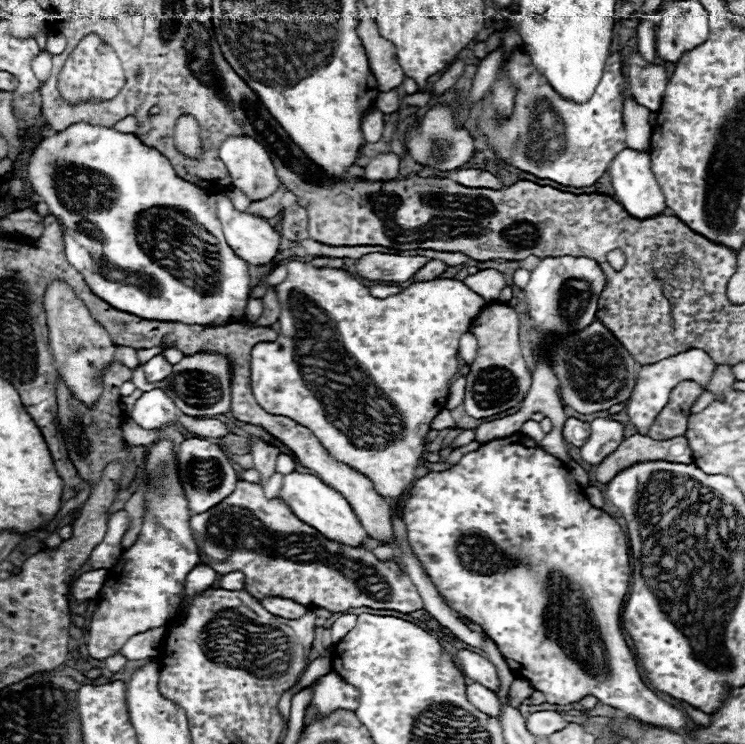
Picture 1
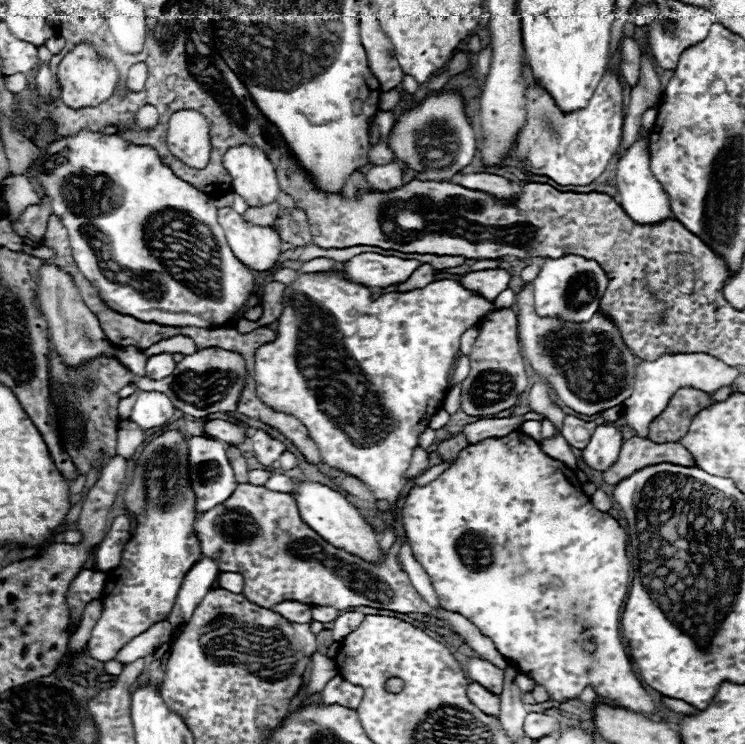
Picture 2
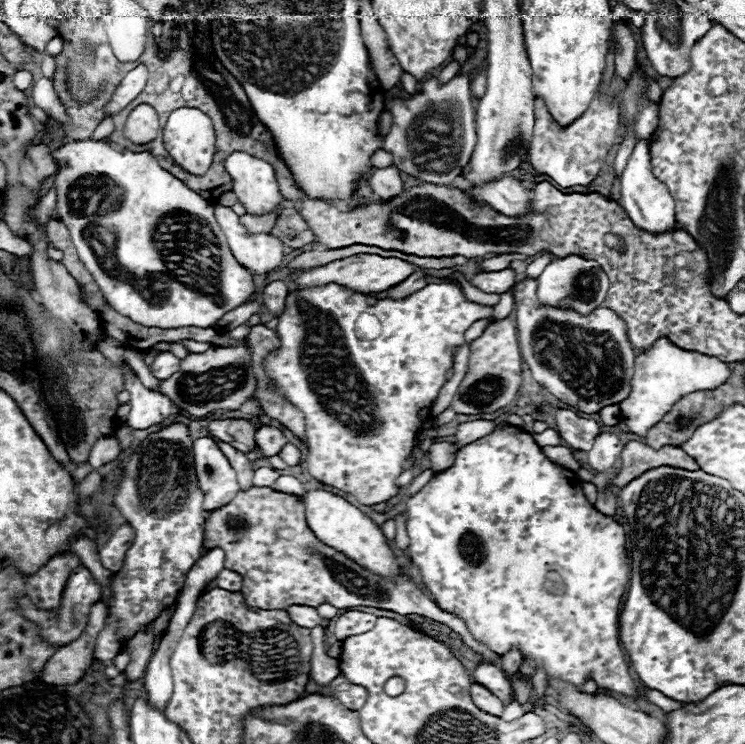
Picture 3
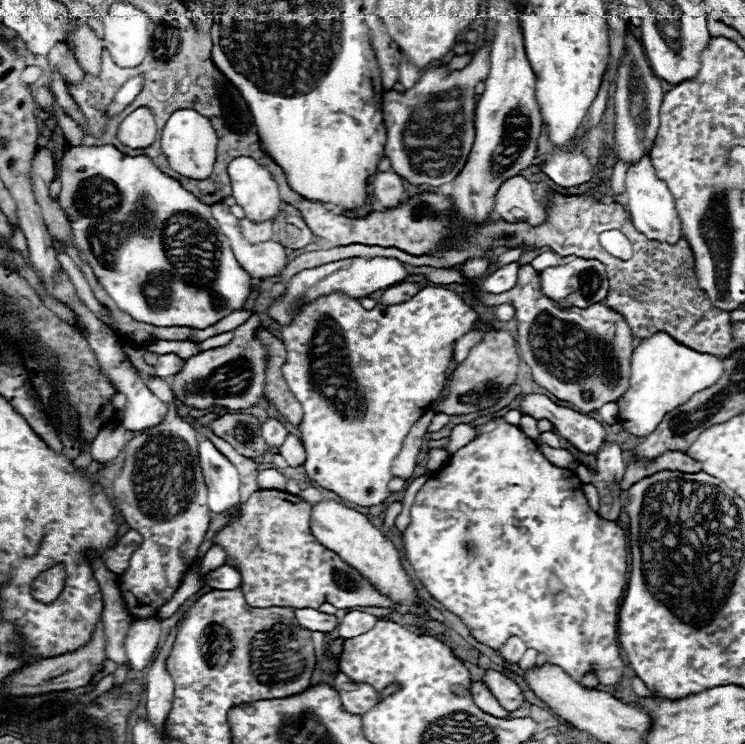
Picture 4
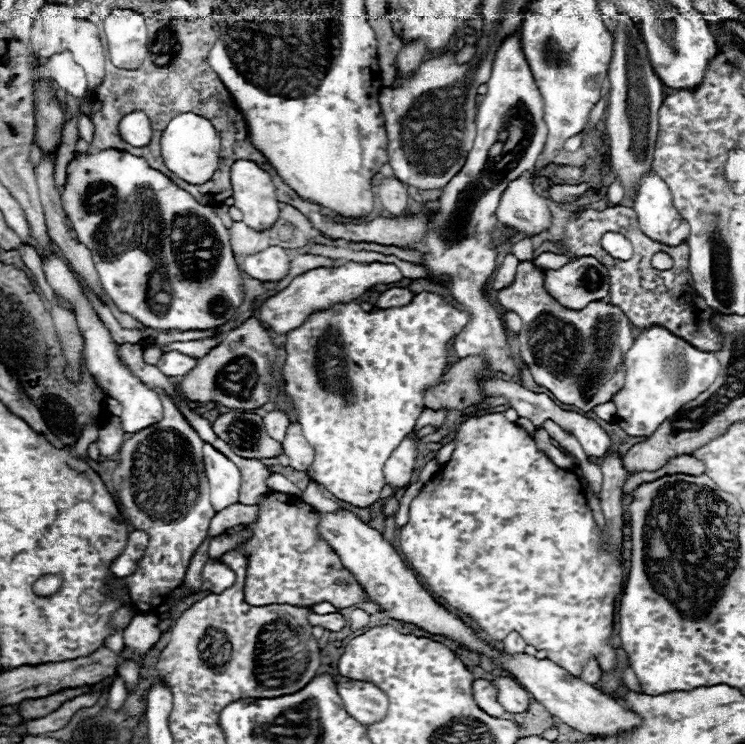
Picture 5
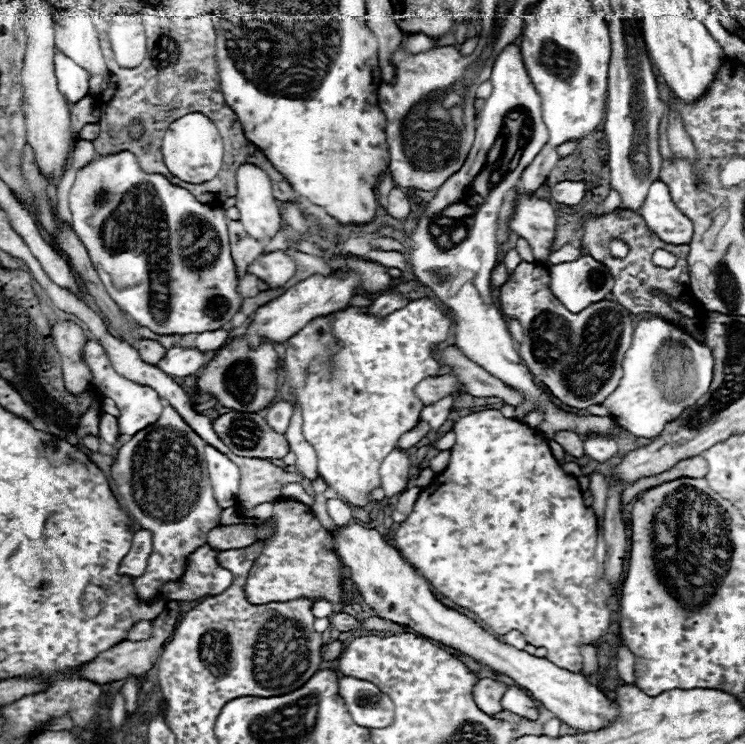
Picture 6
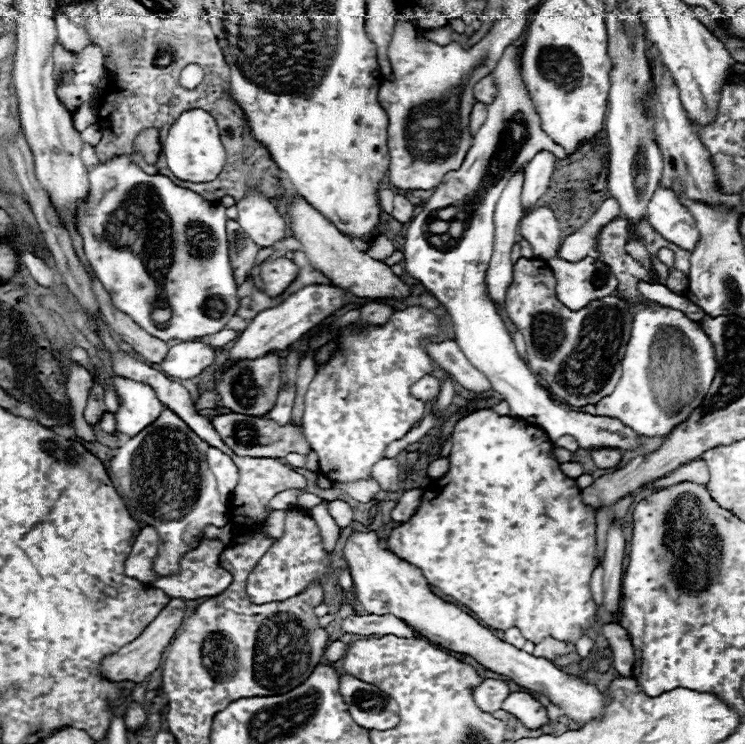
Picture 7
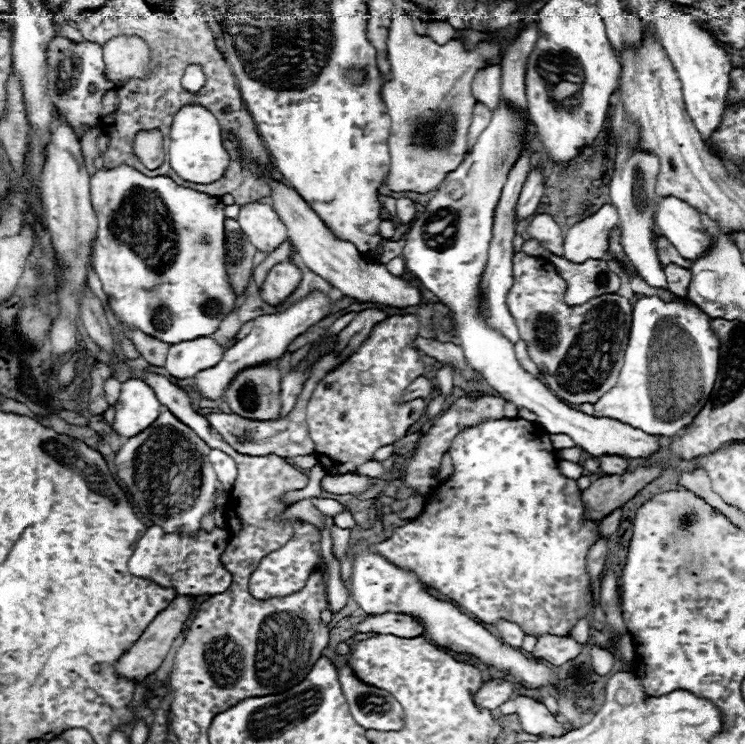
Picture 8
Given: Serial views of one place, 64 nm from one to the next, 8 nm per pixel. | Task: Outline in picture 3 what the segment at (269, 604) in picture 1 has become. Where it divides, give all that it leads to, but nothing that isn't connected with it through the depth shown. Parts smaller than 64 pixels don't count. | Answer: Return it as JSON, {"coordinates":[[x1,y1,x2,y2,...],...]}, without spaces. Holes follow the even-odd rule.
{"coordinates":[[292,604,290,608,284,608,290,616,292,622,296,622,298,626,304,626,304,628,314,628,318,624,322,624,324,628,330,624,330,620,322,620,318,618,318,612,316,608,310,608,310,606,298,606,298,604]]}

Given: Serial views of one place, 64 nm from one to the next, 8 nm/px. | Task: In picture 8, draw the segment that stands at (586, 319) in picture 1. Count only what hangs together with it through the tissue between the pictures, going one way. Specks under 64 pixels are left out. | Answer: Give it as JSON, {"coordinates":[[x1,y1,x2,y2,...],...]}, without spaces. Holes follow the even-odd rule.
{"coordinates":[[550,254,548,260,554,264,562,280,566,280,564,300,570,306,584,304,602,294,614,294,620,288,620,276,614,274,604,260,586,260,582,264,574,264,554,254]]}

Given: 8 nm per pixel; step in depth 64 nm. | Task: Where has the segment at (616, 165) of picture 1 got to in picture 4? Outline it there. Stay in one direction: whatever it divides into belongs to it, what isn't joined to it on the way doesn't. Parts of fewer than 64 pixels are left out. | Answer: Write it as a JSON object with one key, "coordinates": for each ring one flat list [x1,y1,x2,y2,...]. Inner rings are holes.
{"coordinates":[[642,156,638,160,638,164,632,164,628,168,628,172,626,172,626,190,619,195,614,194,612,196,611,194,610,196,630,212,636,230,640,230,648,238,674,244,682,236,682,224,680,224,680,218,676,214,676,208,674,208,674,198,668,190,668,186,656,176,648,156]]}

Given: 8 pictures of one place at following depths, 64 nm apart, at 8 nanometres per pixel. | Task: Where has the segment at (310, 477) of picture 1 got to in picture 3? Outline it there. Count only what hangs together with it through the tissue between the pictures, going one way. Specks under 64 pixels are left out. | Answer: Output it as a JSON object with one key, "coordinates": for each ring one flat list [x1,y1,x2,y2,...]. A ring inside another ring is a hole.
{"coordinates":[[308,490,302,498,306,504,306,522,310,524,310,530,318,536,318,540,322,540,324,544,332,546,334,550,346,554,348,558,356,560,360,566,364,566,380,576,394,576,400,572,400,568,396,564,396,556,394,556,392,548,386,544,384,534,356,506,352,506,342,496,332,494,328,490]]}

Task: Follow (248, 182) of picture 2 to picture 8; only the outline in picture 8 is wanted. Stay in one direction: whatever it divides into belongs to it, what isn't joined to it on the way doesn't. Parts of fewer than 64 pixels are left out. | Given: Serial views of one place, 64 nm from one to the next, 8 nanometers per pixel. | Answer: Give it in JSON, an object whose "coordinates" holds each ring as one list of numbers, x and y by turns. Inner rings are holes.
{"coordinates":[[242,204,236,220,242,232,248,236,248,240,262,252,272,252,280,242,288,238,286,226,282,224,282,220,270,204]]}

